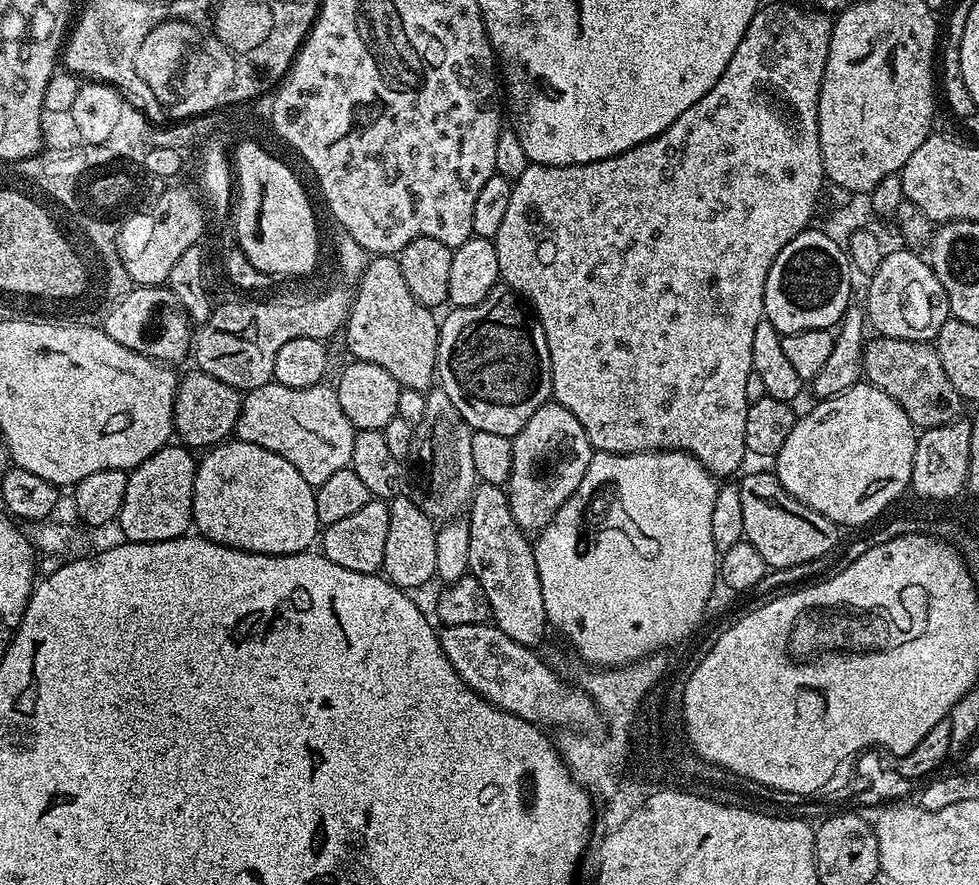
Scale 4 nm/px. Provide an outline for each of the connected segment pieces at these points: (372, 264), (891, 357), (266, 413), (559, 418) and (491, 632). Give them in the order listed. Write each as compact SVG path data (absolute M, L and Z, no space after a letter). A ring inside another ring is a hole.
M373 255L364 265L364 273L358 278L356 296L351 297L348 318L342 329L342 337L348 343L349 357L352 360L370 362L382 366L390 378L400 384L401 389L427 393L436 380L436 359L438 358L438 338L440 326L438 316L433 309L422 306L410 289L406 287L406 278L402 278L402 266L395 255Z
M877 335L863 345L862 376L867 383L878 386L894 402L906 410L906 418L917 430L933 428L949 424L961 419L962 401L958 390L946 378L946 370L942 370L942 358L938 358L935 347L922 340L899 340L889 336Z
M273 382L258 386L243 397L235 439L282 454L312 488L320 488L326 478L351 465L357 433L338 402L335 387L326 385L321 382L309 388L291 388Z
M555 402L534 410L534 418L522 426L518 435L511 437L511 442L512 473L506 485L508 509L514 514L514 522L518 522L525 534L539 534L554 518L554 514L558 514L560 507L572 497L574 490L578 490L586 474L586 466L590 466L594 449L586 438L586 430L582 430L582 422L578 422L570 410Z
M495 624L447 626L439 633L440 645L454 670L484 700L491 700L495 708L529 720L537 726L557 724L560 730L588 730L598 720L596 703L583 687L571 688L531 648L514 642Z

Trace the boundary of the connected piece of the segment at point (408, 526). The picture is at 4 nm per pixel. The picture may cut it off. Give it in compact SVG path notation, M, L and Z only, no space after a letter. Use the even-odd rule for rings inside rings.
M408 494L396 496L389 503L390 531L386 537L382 569L383 575L389 582L405 590L433 583L438 562L438 554L434 550L437 525L420 509L419 503L413 497L411 500L410 496Z

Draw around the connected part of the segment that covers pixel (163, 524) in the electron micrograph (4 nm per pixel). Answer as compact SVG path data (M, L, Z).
M169 442L128 472L126 498L118 517L120 532L125 541L149 544L163 540L177 540L193 527L192 499L197 457L187 447Z

